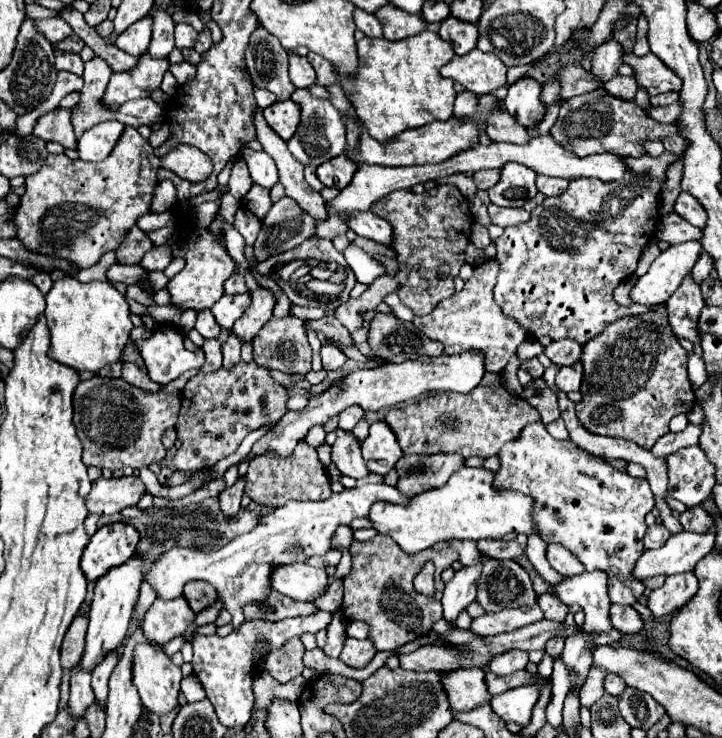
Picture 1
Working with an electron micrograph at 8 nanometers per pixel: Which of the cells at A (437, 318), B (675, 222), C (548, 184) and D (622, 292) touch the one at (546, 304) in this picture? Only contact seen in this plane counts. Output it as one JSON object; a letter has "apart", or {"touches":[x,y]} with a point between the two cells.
{"A":{"touches":[499,304]},"B":{"touches":[655,226]},"C":{"touches":[559,194]},"D":{"touches":[615,288]}}

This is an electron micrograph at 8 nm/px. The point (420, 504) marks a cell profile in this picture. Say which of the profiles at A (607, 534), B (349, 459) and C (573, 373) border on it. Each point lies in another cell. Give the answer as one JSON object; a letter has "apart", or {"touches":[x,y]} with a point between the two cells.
{"A":{"touches":[519,492]},"B":"apart","C":"apart"}

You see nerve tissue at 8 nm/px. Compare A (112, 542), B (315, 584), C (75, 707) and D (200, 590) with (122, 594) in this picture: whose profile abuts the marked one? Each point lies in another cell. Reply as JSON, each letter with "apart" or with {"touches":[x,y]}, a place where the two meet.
{"A":{"touches":[114,567]},"B":"apart","C":{"touches":[82,671]},"D":"apart"}

